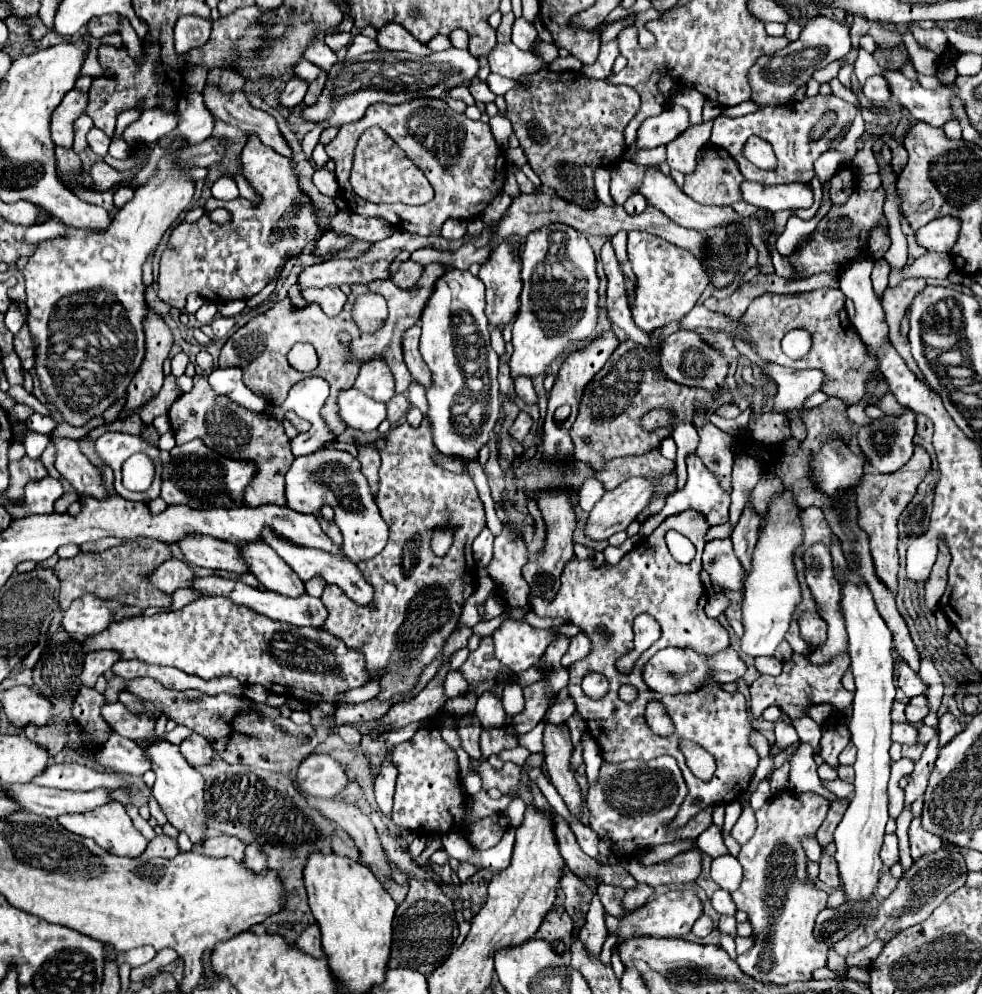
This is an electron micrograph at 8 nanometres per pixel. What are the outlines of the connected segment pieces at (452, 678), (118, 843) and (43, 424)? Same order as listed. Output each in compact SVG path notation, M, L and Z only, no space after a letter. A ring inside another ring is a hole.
M451 670L447 674L447 680L445 680L445 696L447 698L455 698L455 696L461 696L469 690L469 684L467 680L463 678L461 670Z
M109 802L109 806L99 806L97 810L89 810L89 814L63 814L61 818L57 818L57 822L73 834L93 838L101 848L117 856L139 856L147 848L147 840L141 836L139 830L135 830L121 802Z
M33 412L29 418L27 418L27 426L35 432L43 432L43 434L49 434L53 428L55 428L55 420L51 420L49 416L41 416L37 412Z

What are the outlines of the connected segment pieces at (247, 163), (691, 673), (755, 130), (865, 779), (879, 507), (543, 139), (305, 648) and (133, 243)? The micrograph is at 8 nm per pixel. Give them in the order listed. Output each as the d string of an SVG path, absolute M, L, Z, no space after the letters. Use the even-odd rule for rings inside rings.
M249 136L243 154L243 176L259 194L259 204L237 198L231 202L209 198L205 214L195 222L181 222L173 228L169 244L161 256L159 274L159 298L173 308L183 310L187 294L195 292L211 302L249 300L259 294L269 282L277 278L279 268L297 258L301 250L317 238L321 224L317 224L317 212L309 196L299 188L297 170L293 160L277 154L265 146L257 136ZM215 208L229 208L233 214L231 224L217 226L209 220L209 212Z
M729 646L727 650L705 658L693 650L679 650L679 648L665 648L659 650L647 664L643 670L643 680L649 688L661 692L661 694L677 694L677 692L693 692L699 686L703 686L705 682L709 682L709 678L717 680L717 682L733 682L743 678L747 672L747 664L743 662L743 658Z
M815 96L815 98L805 98L803 102L799 102L797 106L789 104L789 106L783 106L783 108L763 108L763 110L757 110L753 114L747 114L747 116L741 116L741 118L725 118L725 116L719 116L715 118L713 122L713 130L711 130L711 142L715 146L721 146L725 148L739 164L741 172L745 174L745 180L753 180L757 178L761 184L787 184L787 182L811 182L813 178L813 162L827 150L829 146L829 138L831 132L839 132L845 124L851 124L853 122L853 116L855 116L855 106L837 98L837 96ZM827 112L833 112L835 114L835 126L831 126L823 138L819 140L811 140L811 130L813 126L827 114ZM749 136L759 136L763 140L767 140L775 154L777 154L777 170L775 172L767 172L767 170L761 170L757 166L753 166L749 160L745 160L741 156L741 148L745 144L745 140Z
M851 566L841 590L841 610L847 624L849 634L849 656L851 670L855 676L855 700L853 700L853 716L849 720L851 742L857 746L855 760L855 792L849 802L849 808L835 830L835 860L839 864L841 884L845 888L847 900L867 900L879 882L881 874L881 858L879 850L885 836L885 824L889 820L887 812L887 782L891 774L891 704L895 698L895 680L893 680L893 656L891 656L891 632L879 616L873 596L857 576Z
M917 444L913 458L897 470L897 474L865 474L861 484L857 486L857 506L859 506L859 526L869 534L871 542L871 556L875 562L877 576L895 592L897 588L897 570L899 570L899 556L897 556L897 518L905 510L905 506L915 496L917 486L931 470L931 458L927 450Z
M541 68L529 76L521 76L527 80L529 86L517 84L513 90L505 94L507 100L507 118L513 122L515 136L527 156L527 162L541 178L541 182L549 188L555 188L559 196L567 200L575 200L577 204L589 206L595 200L595 186L593 186L593 170L597 166L615 168L625 152L623 128L629 120L637 114L641 106L641 96L631 86L611 86L607 80L589 80L583 74L574 81L561 80L563 76Z
M197 598L183 606L181 610L163 612L155 616L133 616L125 618L121 622L111 622L101 634L93 634L93 638L83 640L85 652L95 650L113 650L123 660L141 660L145 664L165 664L175 666L187 674L199 676L203 680L221 678L221 676L233 676L243 686L261 684L269 692L275 694L291 694L299 690L301 702L331 702L337 692L343 692L347 688L357 688L369 682L369 676L363 672L363 654L345 650L343 642L335 638L333 634L327 634L323 630L315 628L301 628L301 630L281 630L281 622L265 618L245 606L235 606L227 598Z
M161 158L159 174L137 188L133 200L117 210L105 230L65 226L63 238L39 242L29 258L23 276L27 284L25 304L29 308L29 334L35 342L35 372L47 402L53 404L71 426L85 426L93 416L99 416L109 406L117 404L139 370L145 358L143 322L149 314L145 300L147 286L143 284L141 268L157 250L163 232L189 206L191 198L193 180L183 172L183 168L173 166L171 158Z

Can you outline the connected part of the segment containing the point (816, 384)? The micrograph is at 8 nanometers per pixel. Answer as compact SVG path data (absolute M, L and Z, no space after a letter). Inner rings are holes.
M769 364L765 372L771 374L779 386L779 392L773 404L775 410L801 408L805 400L811 394L819 392L821 386L825 384L825 374L821 374L821 370L793 370L793 368Z

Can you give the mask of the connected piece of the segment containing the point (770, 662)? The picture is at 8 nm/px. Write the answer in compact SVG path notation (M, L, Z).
M769 656L769 658L757 658L755 666L761 674L769 674L769 676L779 676L782 673L783 662L779 662L777 658Z

